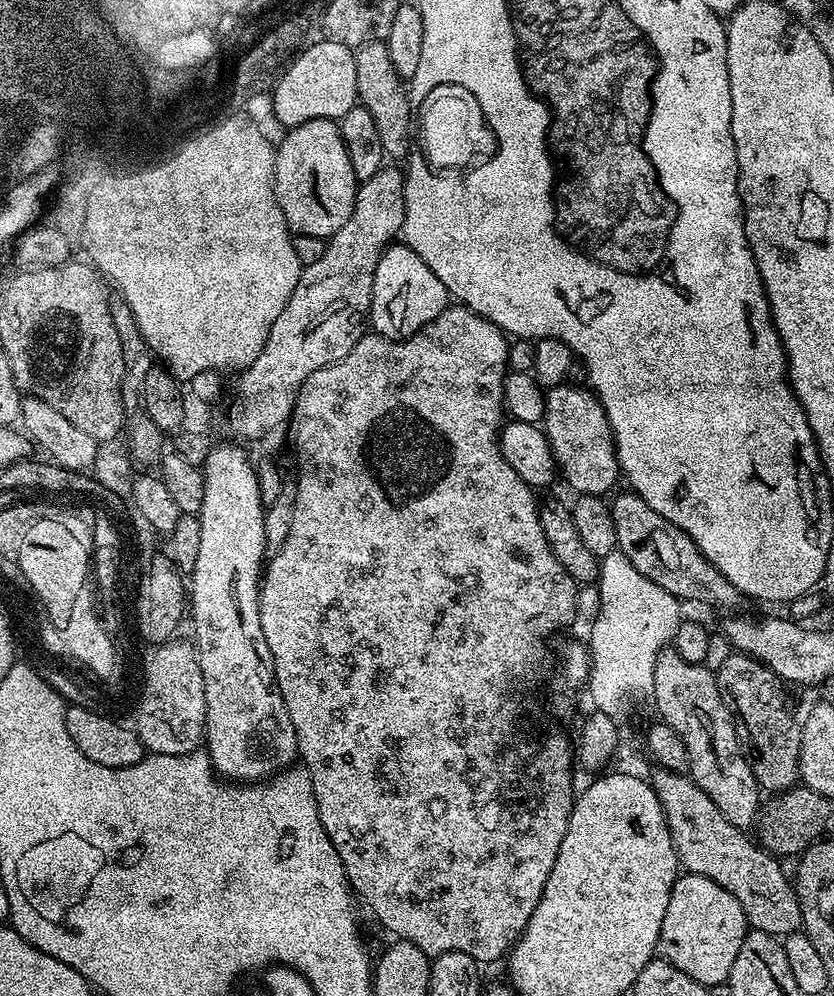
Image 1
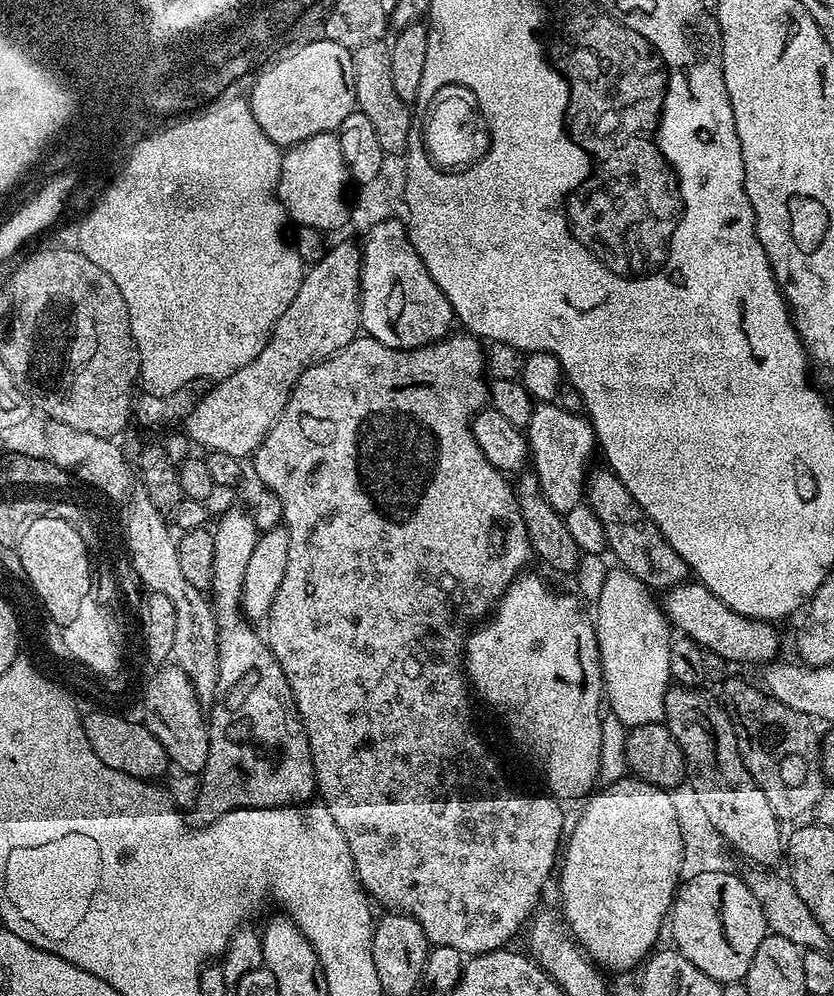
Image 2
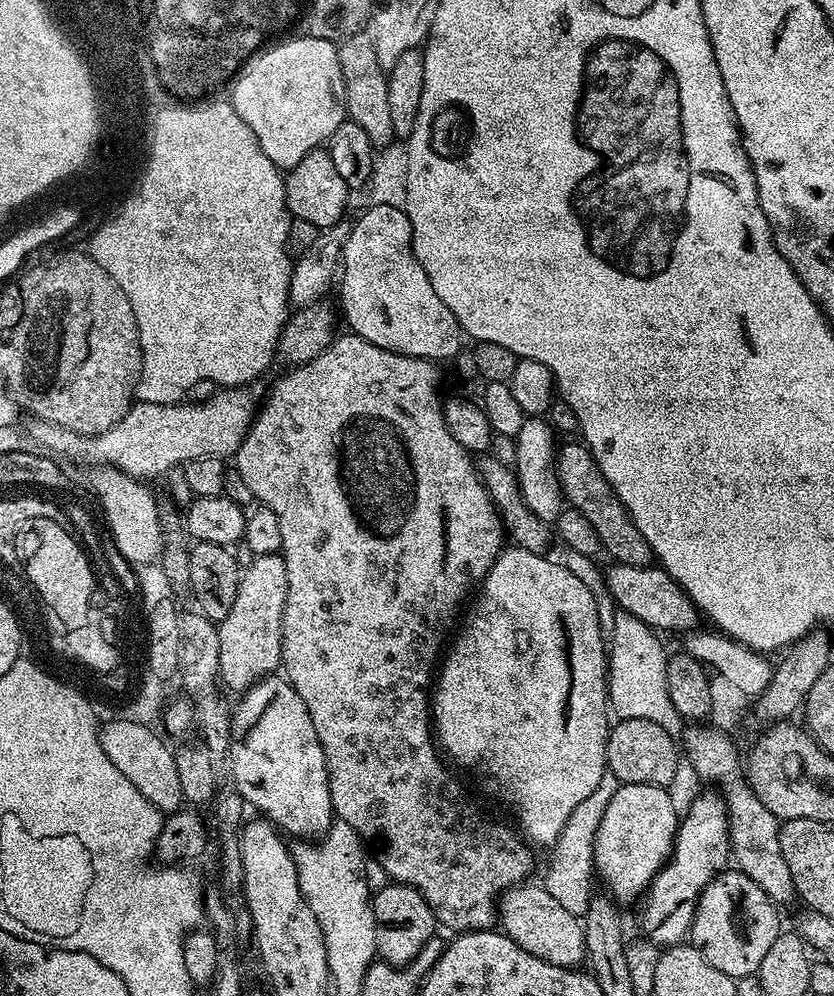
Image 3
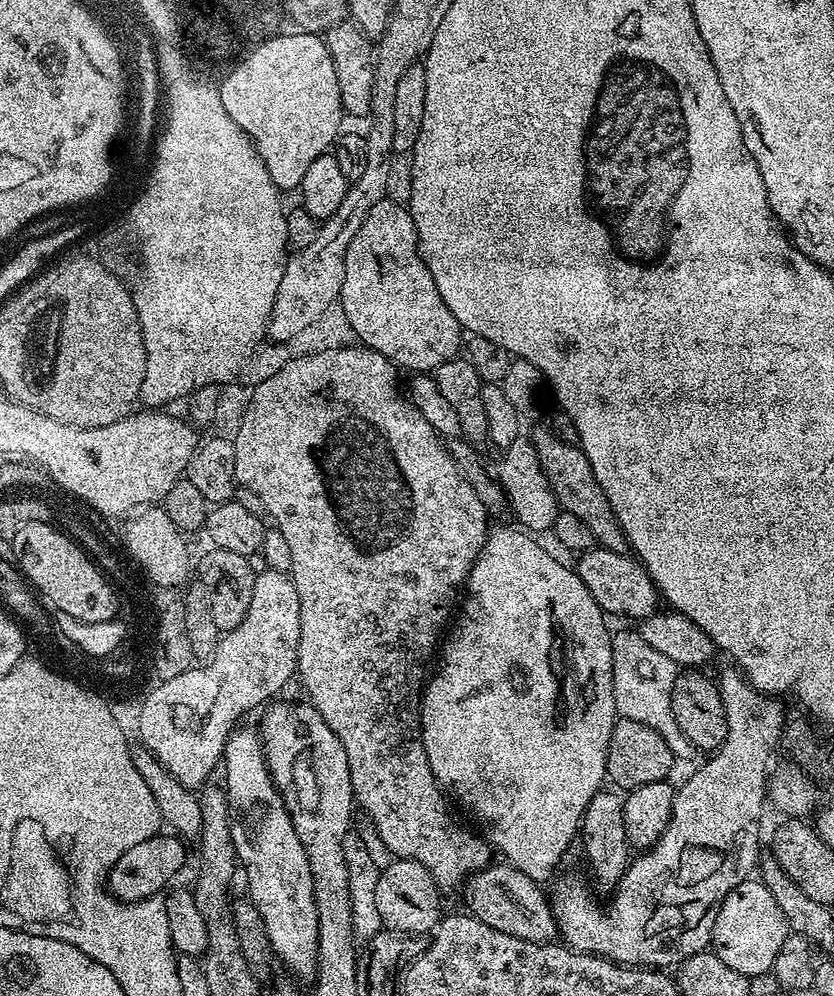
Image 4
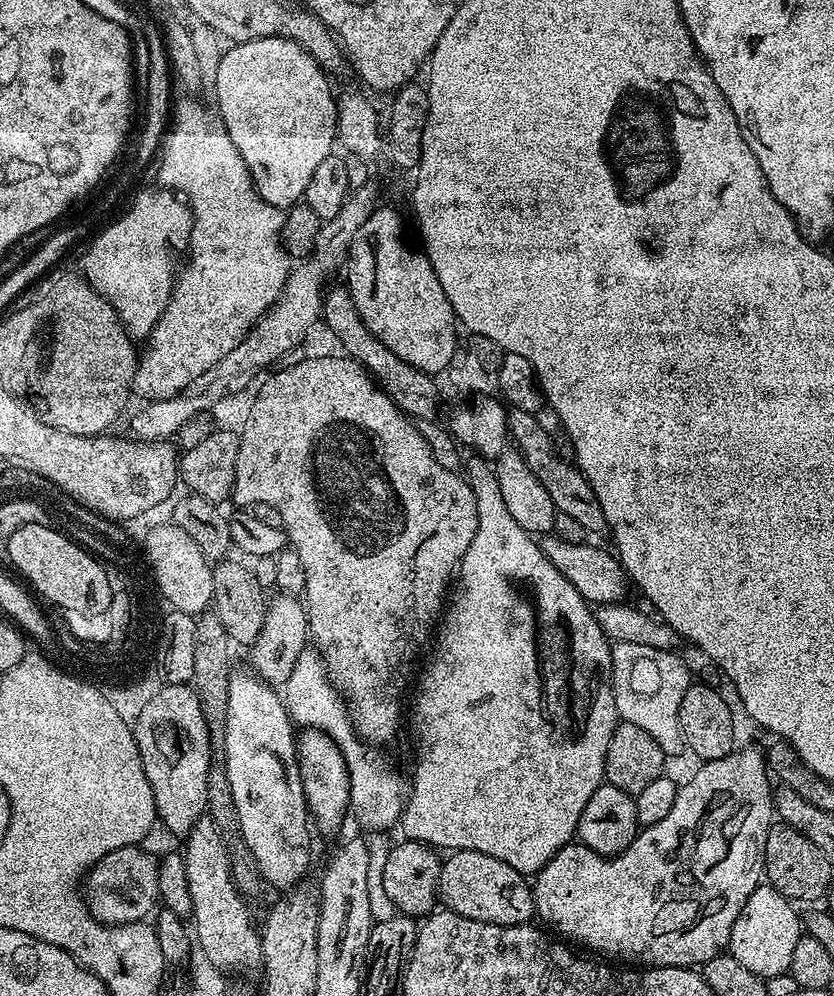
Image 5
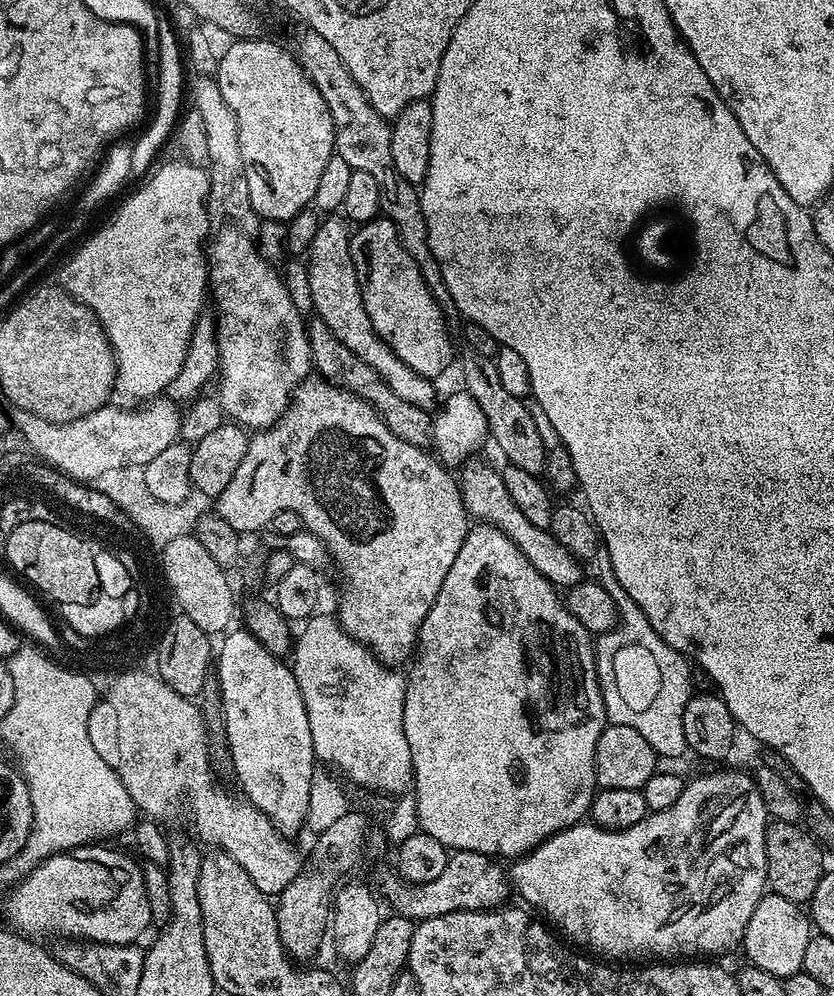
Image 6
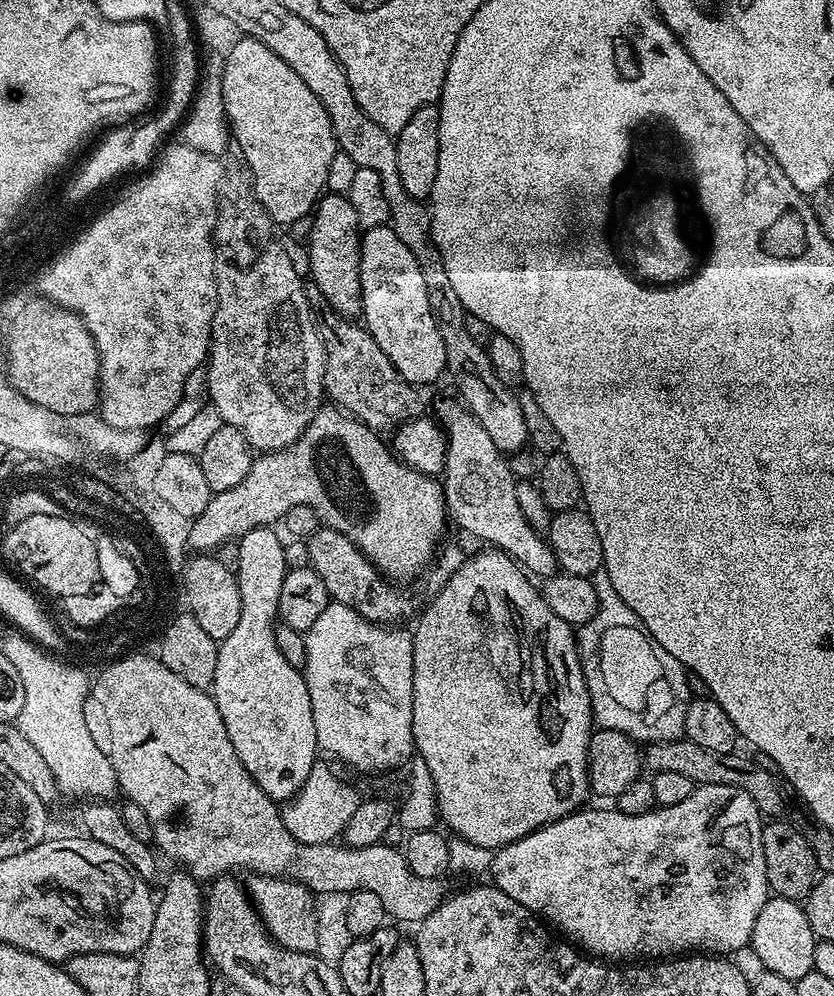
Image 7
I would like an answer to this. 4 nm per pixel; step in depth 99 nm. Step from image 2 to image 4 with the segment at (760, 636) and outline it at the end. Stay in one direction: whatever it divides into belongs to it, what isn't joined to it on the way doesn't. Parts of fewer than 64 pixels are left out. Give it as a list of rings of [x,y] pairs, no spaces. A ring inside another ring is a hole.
[[[593,546],[588,551],[579,553],[577,560],[580,561],[575,561],[576,573],[582,582],[586,582],[586,590],[590,590],[594,602],[598,602],[600,609],[609,617],[625,616],[628,620],[639,622],[650,618],[658,610],[659,604],[656,603],[661,603],[662,597],[650,574],[635,555]]]

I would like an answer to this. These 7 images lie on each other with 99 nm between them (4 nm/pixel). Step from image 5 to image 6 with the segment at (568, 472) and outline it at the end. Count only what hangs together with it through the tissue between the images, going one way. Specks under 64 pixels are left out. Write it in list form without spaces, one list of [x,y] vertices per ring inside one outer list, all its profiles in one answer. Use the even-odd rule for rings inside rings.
[[[475,354],[469,355],[469,360],[464,364],[463,387],[482,406],[482,414],[486,414],[488,434],[491,443],[500,447],[502,455],[508,459],[507,463],[514,468],[521,468],[530,474],[540,476],[544,468],[544,440],[540,437],[540,428],[532,417],[533,409],[527,408],[525,401],[519,396],[508,393],[498,382],[498,370],[495,359]]]

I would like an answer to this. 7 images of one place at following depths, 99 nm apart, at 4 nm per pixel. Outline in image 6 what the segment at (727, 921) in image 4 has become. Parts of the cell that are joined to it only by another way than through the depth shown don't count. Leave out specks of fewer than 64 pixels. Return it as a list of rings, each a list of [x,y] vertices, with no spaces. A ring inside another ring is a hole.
[[[766,894],[754,906],[750,922],[744,931],[742,952],[748,955],[747,963],[781,978],[794,975],[804,967],[806,946],[814,935],[813,925],[801,905],[775,894]]]

